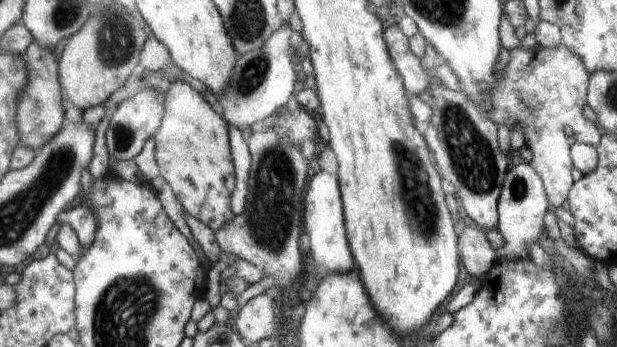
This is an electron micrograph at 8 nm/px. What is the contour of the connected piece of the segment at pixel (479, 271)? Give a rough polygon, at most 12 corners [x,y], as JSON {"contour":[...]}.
{"contour":[[470,222],[460,235],[461,261],[472,277],[485,275],[498,257]]}

